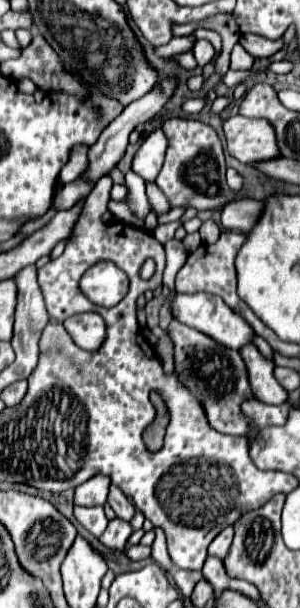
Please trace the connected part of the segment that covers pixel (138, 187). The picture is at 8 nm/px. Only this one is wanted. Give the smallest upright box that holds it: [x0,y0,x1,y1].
[124,171,151,220]

